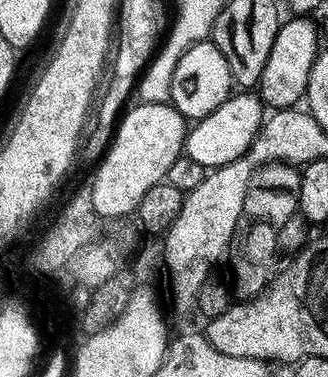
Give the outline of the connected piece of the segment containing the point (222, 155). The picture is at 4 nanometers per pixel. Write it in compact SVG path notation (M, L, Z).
M250 90L235 91L212 114L197 121L186 133L185 155L205 170L223 168L236 162L252 146L256 134L262 129L264 105Z

